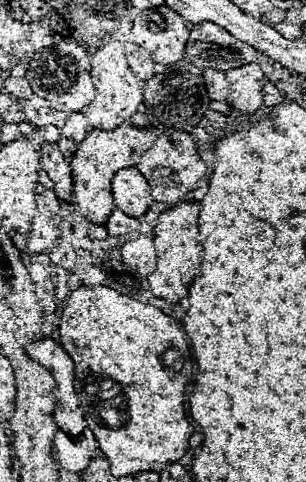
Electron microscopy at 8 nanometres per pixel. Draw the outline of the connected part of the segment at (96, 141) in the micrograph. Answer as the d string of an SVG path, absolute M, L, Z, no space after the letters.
M129 123L121 125L119 129L89 129L85 141L77 147L75 157L71 159L73 169L73 207L79 215L93 223L105 223L111 207L111 179L119 169L135 167L143 153L153 145L149 133L141 127L133 127Z

